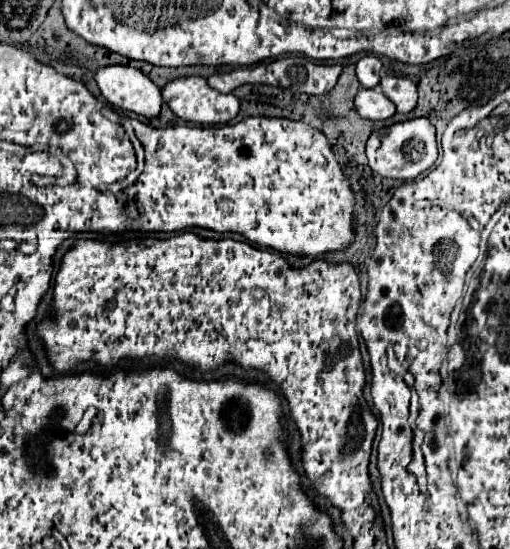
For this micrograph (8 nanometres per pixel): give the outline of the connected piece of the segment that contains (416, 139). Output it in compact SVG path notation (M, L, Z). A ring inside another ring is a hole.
M426 117L408 119L402 123L394 123L390 127L382 127L374 131L366 143L366 157L370 169L386 179L398 181L414 181L418 175L428 171L438 157L436 149L436 129Z

